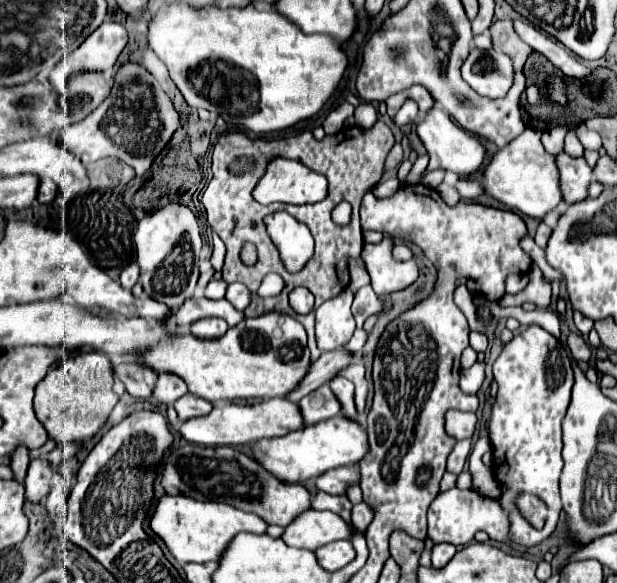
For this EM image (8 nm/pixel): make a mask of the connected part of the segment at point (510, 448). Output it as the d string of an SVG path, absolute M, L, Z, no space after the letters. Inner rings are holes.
M526 327L502 349L492 367L498 383L496 401L488 421L488 437L494 453L492 469L500 487L506 487L500 495L500 507L510 519L508 541L528 549L552 535L562 511L558 479L562 471L562 419L566 415L574 383L570 365L570 353L552 339L552 335L548 335L542 327ZM524 489L548 505L546 525L540 531L526 523L514 507L516 493Z

